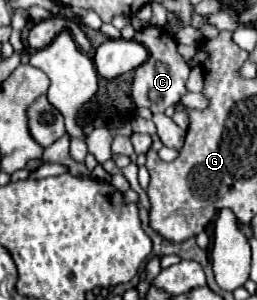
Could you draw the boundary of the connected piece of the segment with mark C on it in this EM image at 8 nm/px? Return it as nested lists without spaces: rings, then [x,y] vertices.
[[[149,26],[149,28],[139,30],[135,34],[135,40],[147,48],[149,56],[135,70],[133,86],[131,86],[131,98],[133,98],[135,106],[145,106],[153,114],[165,112],[171,104],[175,104],[187,92],[185,90],[185,80],[189,76],[189,66],[185,64],[185,60],[177,52],[177,40],[175,40],[175,36],[169,30]]]

